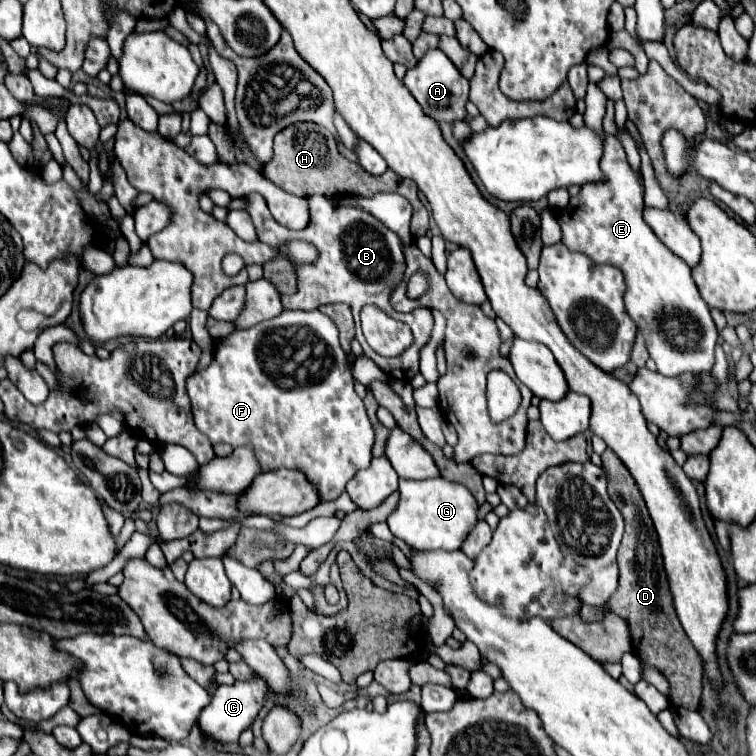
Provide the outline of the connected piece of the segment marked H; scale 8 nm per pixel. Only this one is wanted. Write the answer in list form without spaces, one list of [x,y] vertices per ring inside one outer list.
[[[298,122],[292,126],[286,126],[284,130],[280,130],[274,138],[274,158],[272,162],[264,168],[264,176],[274,182],[278,188],[282,188],[288,194],[294,196],[330,196],[330,198],[338,198],[342,194],[346,196],[370,196],[370,194],[378,194],[378,192],[396,192],[400,196],[404,196],[412,208],[412,222],[410,222],[410,232],[414,238],[420,238],[428,232],[428,216],[426,216],[426,208],[418,198],[418,188],[412,180],[400,178],[398,174],[394,174],[392,170],[388,170],[382,176],[370,176],[368,172],[360,170],[358,164],[348,162],[346,158],[342,158],[338,154],[336,148],[336,140],[332,136],[330,130],[314,124],[314,122]]]

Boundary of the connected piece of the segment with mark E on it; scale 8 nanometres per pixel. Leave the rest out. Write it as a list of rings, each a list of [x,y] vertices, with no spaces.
[[[610,134],[606,138],[600,168],[608,174],[608,186],[582,186],[580,194],[570,199],[562,218],[558,218],[562,242],[598,264],[612,264],[624,272],[628,286],[624,296],[626,310],[642,330],[650,358],[656,362],[660,374],[710,372],[718,330],[708,304],[702,302],[688,264],[668,252],[642,220],[644,186],[640,176],[630,168],[622,144]]]

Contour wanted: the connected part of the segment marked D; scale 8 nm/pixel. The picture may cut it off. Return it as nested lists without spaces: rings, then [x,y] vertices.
[[[606,450],[602,454],[602,468],[608,478],[608,494],[616,502],[618,510],[624,516],[626,532],[618,550],[618,566],[620,566],[620,586],[616,594],[608,600],[608,608],[592,610],[590,606],[582,606],[580,614],[582,620],[600,620],[604,612],[616,612],[620,614],[632,632],[634,648],[638,648],[642,640],[642,654],[638,658],[642,662],[648,662],[656,666],[670,682],[672,700],[676,706],[696,710],[702,694],[702,670],[700,670],[700,658],[696,658],[696,650],[692,650],[692,642],[688,642],[688,636],[684,634],[674,606],[672,606],[672,594],[668,590],[668,582],[664,578],[664,566],[660,558],[660,546],[656,538],[656,530],[652,526],[650,514],[644,506],[644,500],[640,498],[640,492],[636,490],[636,482],[632,482],[628,470],[624,470],[620,458]]]

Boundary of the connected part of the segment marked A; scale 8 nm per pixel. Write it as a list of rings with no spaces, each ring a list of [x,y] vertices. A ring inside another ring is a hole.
[[[428,50],[414,68],[410,68],[404,76],[404,86],[422,106],[424,114],[438,122],[456,122],[466,118],[466,102],[468,102],[468,80],[458,72],[452,60],[442,50]]]

